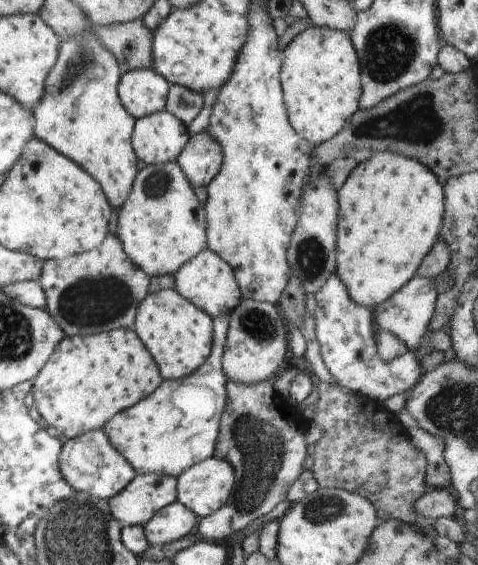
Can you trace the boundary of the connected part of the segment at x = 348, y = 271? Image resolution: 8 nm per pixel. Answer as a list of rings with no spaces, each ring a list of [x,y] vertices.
[[[377,152],[369,160],[357,164],[343,188],[337,191],[337,199],[336,274],[352,302],[373,310],[414,278],[423,258],[439,240],[445,211],[444,187],[421,162],[391,152]]]

